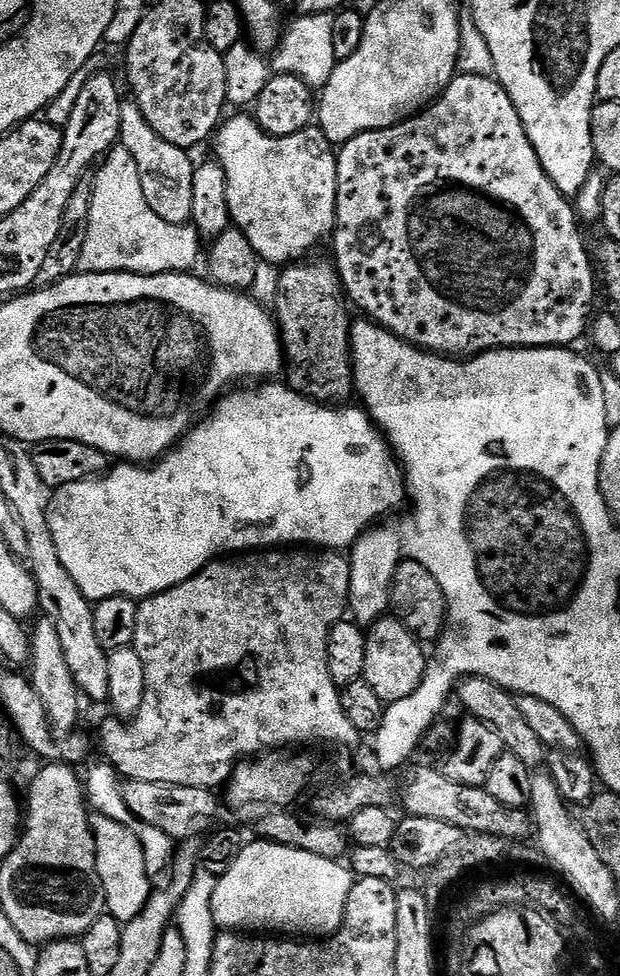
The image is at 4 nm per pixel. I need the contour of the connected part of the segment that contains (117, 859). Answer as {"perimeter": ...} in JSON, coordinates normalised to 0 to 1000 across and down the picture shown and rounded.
{"perimeter":[[[160,834],[150,835],[147,842],[155,886],[174,925],[173,938],[182,939],[195,948],[208,947],[218,939],[229,936],[248,909],[247,903],[235,895],[235,883],[229,883],[229,867],[208,845]]]}

